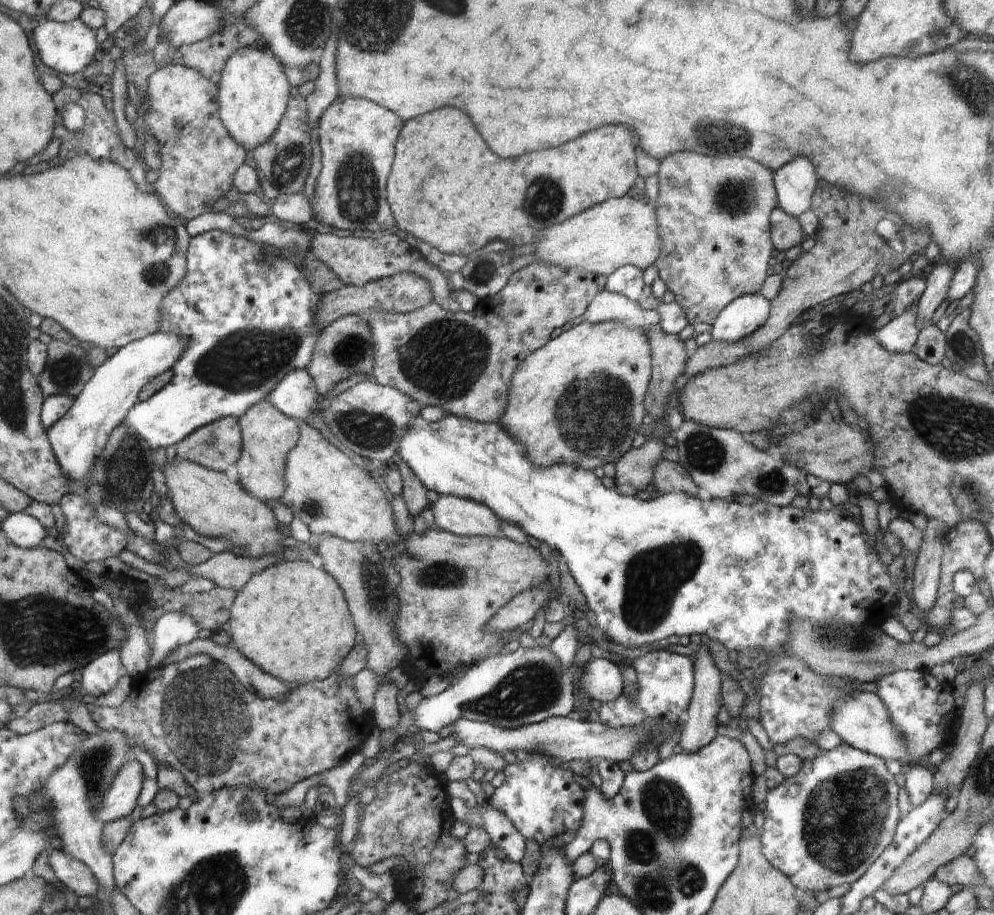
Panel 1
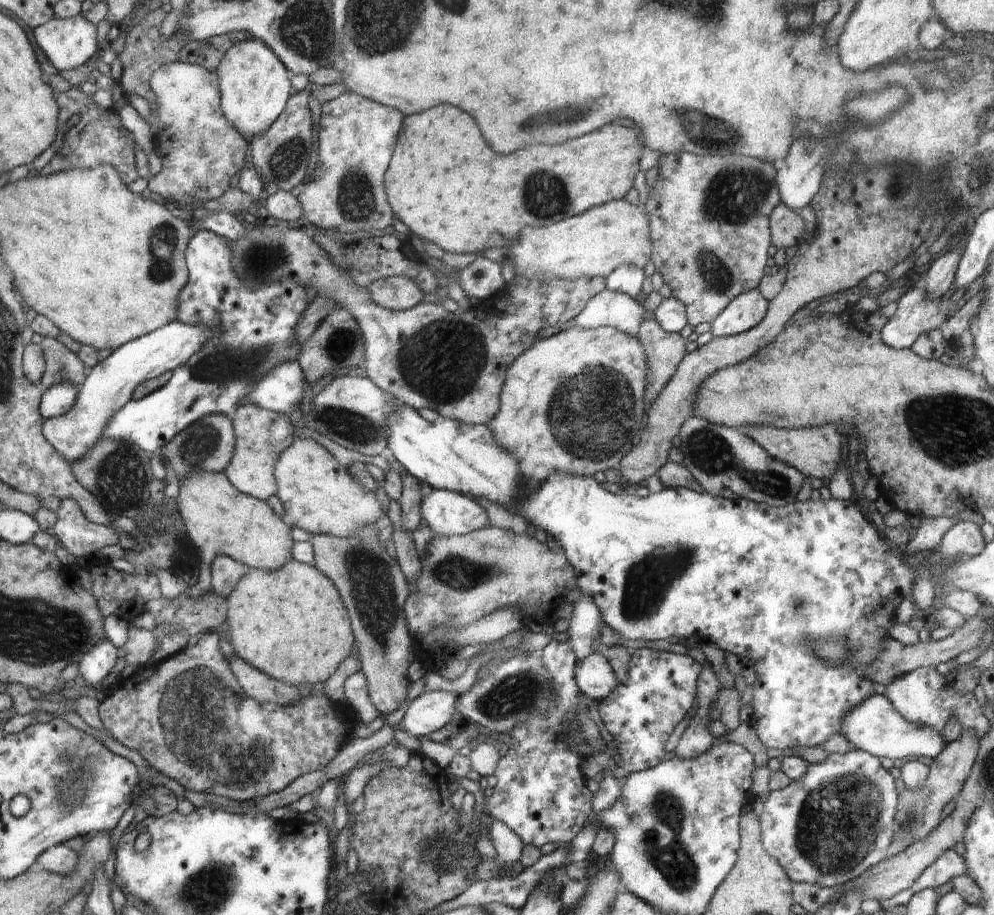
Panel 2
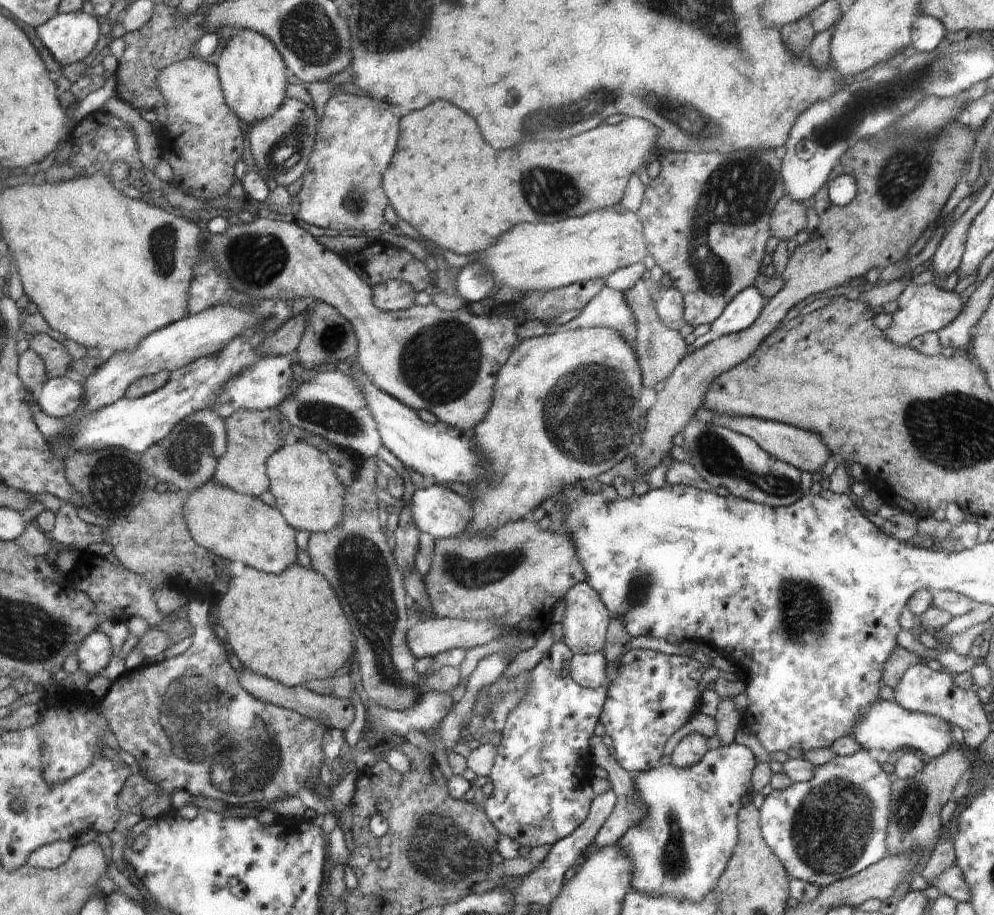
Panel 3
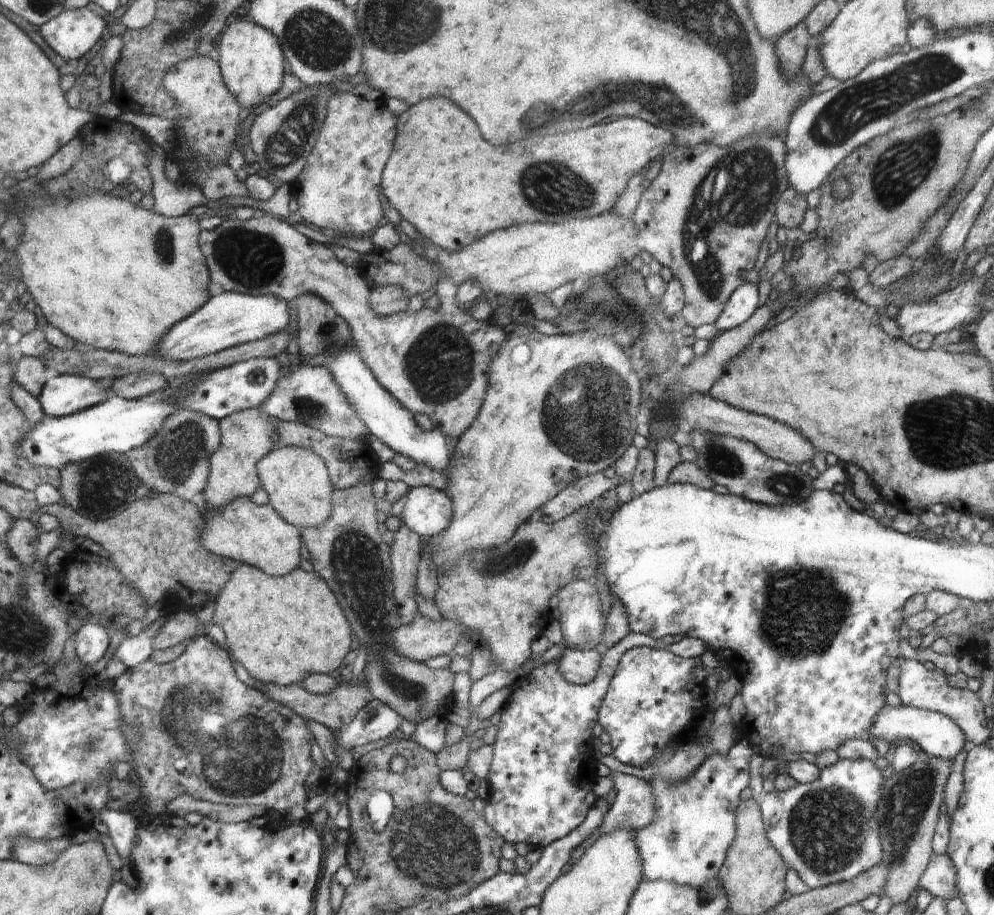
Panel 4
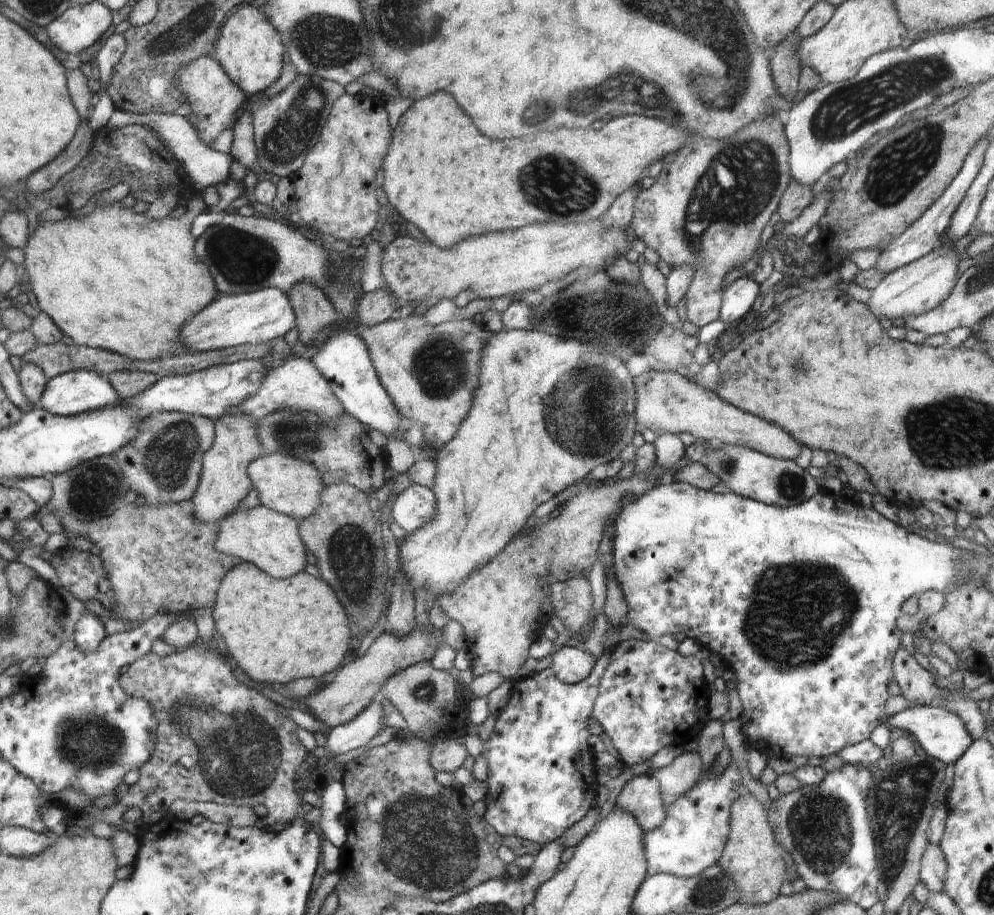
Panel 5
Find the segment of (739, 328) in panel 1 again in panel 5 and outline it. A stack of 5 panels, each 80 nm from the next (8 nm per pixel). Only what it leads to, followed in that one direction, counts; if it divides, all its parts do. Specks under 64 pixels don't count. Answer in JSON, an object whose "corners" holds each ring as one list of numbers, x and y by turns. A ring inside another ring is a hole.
{"corners":[[750,275,746,278,738,278,729,286,724,286,719,320,726,325,730,325,730,322,738,322,752,308,752,304,758,298,758,292,760,288]]}

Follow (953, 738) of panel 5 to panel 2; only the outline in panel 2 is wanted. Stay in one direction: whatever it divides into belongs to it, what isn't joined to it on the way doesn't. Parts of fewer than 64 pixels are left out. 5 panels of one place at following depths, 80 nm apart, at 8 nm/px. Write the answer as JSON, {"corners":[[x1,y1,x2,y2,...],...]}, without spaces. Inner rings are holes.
{"corners":[[873,693,868,700,862,701,848,712,840,733,854,749,869,752,875,757,885,756,890,760,912,760,926,756,934,759,948,742,944,741,937,731,928,727,918,727,902,718,890,701,877,693]]}

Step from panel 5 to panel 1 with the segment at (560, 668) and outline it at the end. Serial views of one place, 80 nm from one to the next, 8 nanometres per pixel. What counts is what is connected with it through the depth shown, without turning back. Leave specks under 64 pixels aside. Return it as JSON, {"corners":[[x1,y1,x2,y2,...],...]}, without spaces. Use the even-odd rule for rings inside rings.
{"corners":[[593,658,584,668,580,689,602,703,616,701,623,694,622,677,621,667,610,658]]}

